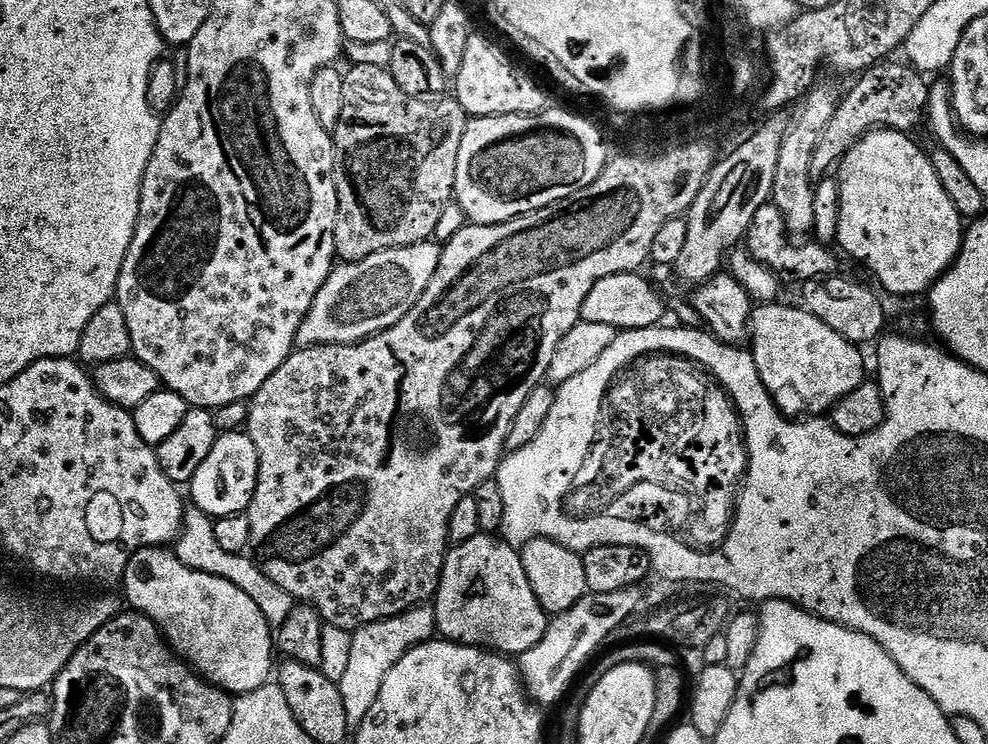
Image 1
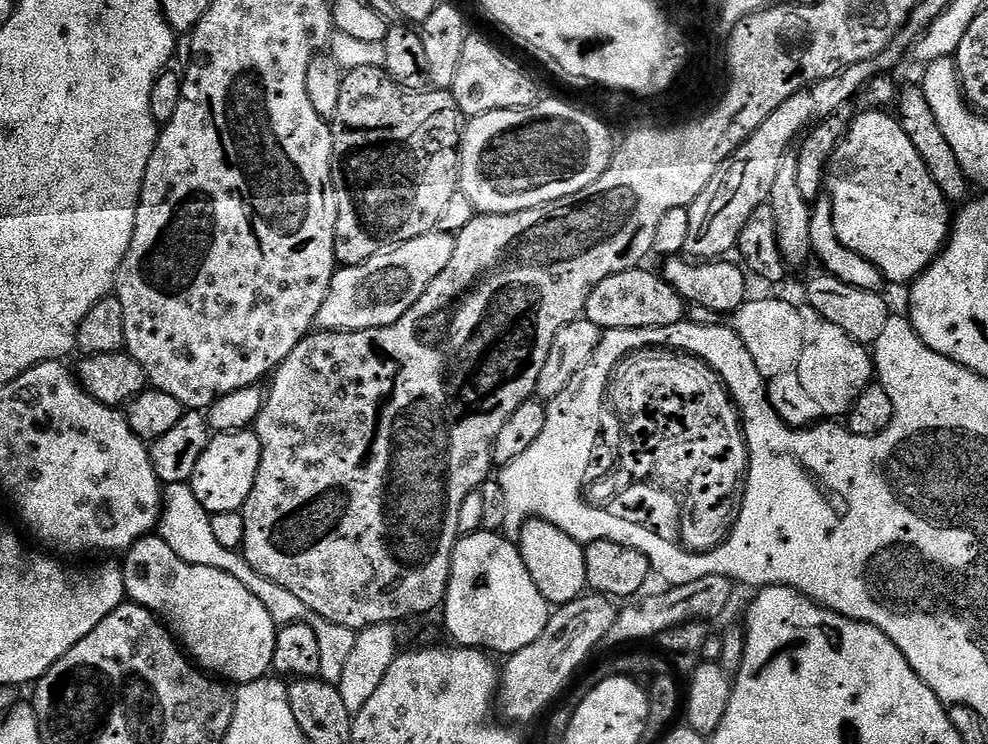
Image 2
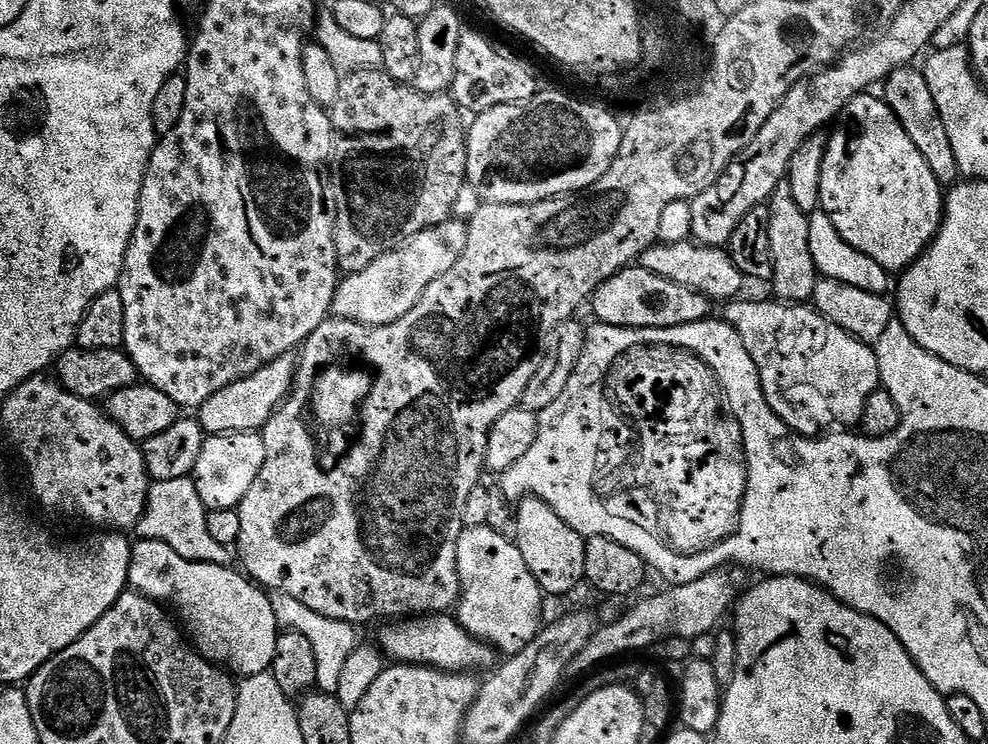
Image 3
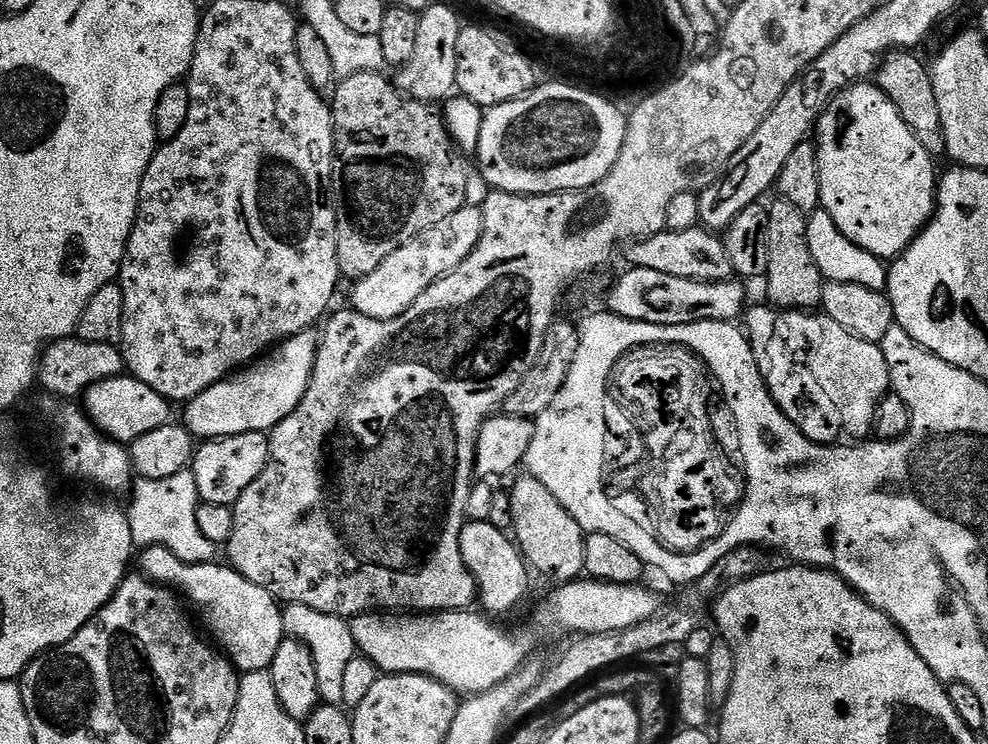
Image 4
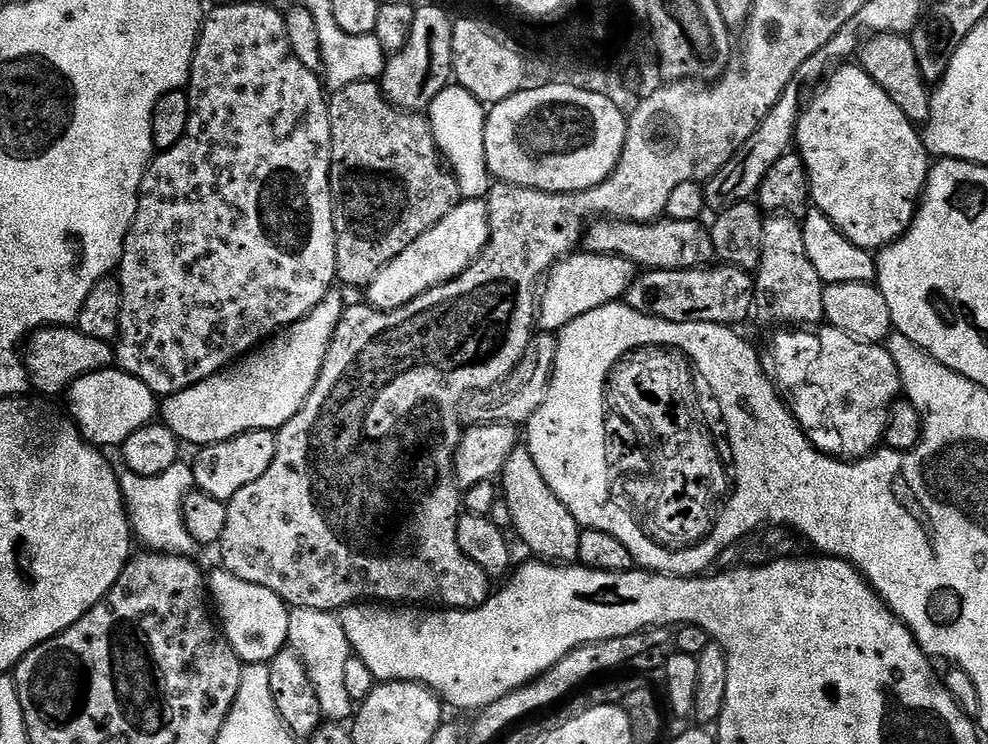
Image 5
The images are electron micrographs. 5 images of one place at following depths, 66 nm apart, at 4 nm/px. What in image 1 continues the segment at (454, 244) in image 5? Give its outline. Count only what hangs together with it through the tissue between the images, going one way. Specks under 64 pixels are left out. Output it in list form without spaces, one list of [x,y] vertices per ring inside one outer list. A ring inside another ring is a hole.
[[[425,242],[382,250],[365,260],[333,267],[298,330],[297,345],[309,348],[319,344],[357,344],[402,322],[418,298],[426,294],[426,286],[430,286],[430,278],[438,270],[440,250],[439,243]]]

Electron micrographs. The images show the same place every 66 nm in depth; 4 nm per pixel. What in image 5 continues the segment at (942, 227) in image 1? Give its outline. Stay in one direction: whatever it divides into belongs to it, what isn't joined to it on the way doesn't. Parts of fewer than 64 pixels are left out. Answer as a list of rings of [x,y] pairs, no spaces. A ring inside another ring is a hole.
[[[855,63],[837,67],[815,95],[800,114],[794,141],[808,171],[811,203],[826,214],[826,218],[830,218],[830,222],[834,222],[837,230],[850,238],[854,246],[869,250],[885,248],[900,239],[912,225],[924,194],[930,167],[930,153],[924,146],[924,137],[917,125],[894,106],[890,94],[886,94],[886,90],[882,90],[882,86],[878,86],[878,82]]]

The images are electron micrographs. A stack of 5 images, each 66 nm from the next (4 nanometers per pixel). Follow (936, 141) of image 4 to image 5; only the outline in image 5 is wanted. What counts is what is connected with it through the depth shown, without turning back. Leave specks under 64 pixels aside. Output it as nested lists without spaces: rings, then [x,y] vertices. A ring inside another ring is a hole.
[[[878,32],[869,35],[858,49],[858,64],[866,74],[870,74],[870,78],[874,78],[874,82],[878,82],[878,86],[882,86],[882,90],[886,90],[886,94],[890,94],[894,106],[898,106],[898,110],[902,110],[906,118],[910,118],[917,126],[927,125],[932,92],[928,81],[922,78],[922,70],[918,70],[918,54],[914,54],[914,46],[907,35],[899,32]]]

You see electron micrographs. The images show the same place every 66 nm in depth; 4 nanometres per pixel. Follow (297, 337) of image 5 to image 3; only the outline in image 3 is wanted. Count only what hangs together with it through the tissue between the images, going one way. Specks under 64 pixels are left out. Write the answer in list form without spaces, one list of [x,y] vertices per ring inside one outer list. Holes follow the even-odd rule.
[[[295,355],[279,356],[274,358],[274,362],[262,366],[262,370],[226,386],[226,390],[218,390],[218,394],[214,394],[198,410],[198,419],[205,433],[255,432],[263,429],[266,421],[288,399],[296,378],[297,363]]]

